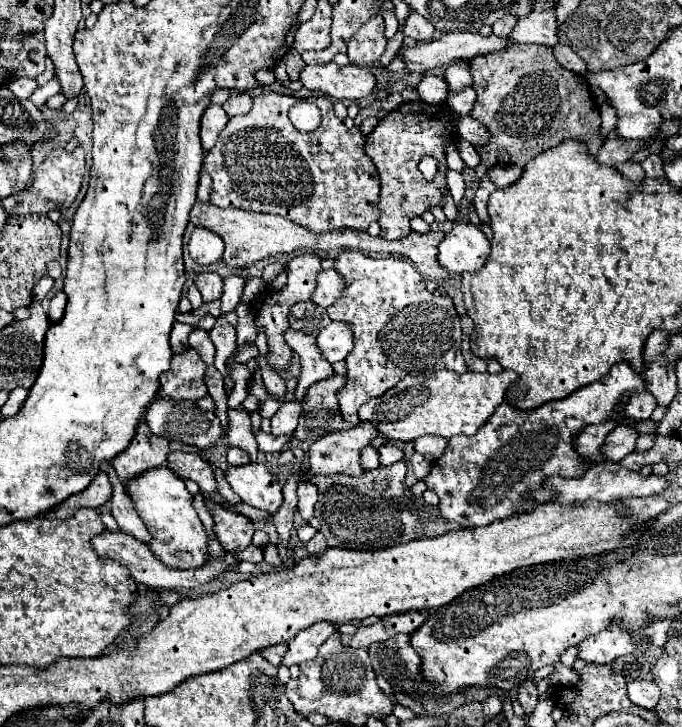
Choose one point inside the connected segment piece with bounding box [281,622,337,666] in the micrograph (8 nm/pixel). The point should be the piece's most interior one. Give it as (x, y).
(304, 647)

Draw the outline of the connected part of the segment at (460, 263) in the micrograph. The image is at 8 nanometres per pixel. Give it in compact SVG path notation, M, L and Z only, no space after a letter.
M457 222L439 244L439 264L449 272L477 272L489 258L489 240L471 222Z

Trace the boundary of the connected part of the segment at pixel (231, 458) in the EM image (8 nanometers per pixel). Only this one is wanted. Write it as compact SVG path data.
M231 446L229 452L227 452L227 464L231 464L231 466L245 466L245 464L249 464L249 454L243 452L241 448Z

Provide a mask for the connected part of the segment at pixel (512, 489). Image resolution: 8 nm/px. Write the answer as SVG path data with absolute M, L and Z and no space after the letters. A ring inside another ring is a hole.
M619 362L611 366L611 372L599 380L593 382L585 388L579 388L571 396L563 400L553 400L547 402L535 410L517 410L503 402L493 416L477 430L475 436L453 436L449 438L449 444L445 448L445 454L433 462L433 468L429 476L425 478L427 488L431 488L439 496L439 508L441 516L447 522L457 522L463 528L473 528L473 526L487 526L499 518L507 518L519 510L527 512L533 510L535 506L541 506L543 502L549 502L557 494L543 488L541 484L549 476L565 476L565 478L579 478L583 472L589 468L587 460L581 458L575 452L575 436L581 432L581 428L589 424L599 424L611 416L615 410L621 394L625 390L635 390L643 392L645 390L645 380L641 374L633 372L629 364Z

